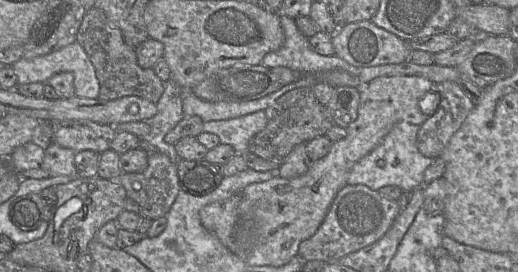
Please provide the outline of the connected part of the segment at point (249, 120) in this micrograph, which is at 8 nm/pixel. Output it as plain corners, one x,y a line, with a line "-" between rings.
260,110
237,118
207,121
203,129
217,135
222,144
231,145
236,154
244,154
249,151
250,140
264,130
266,125
266,113

